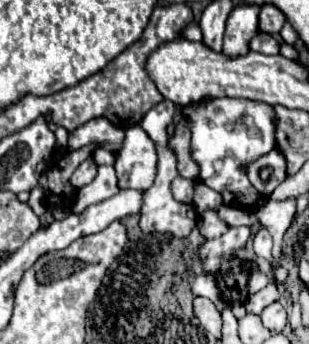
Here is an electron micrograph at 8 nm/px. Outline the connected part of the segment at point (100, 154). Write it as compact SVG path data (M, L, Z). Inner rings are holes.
M97 148L95 150L95 154L93 154L93 158L95 158L95 162L101 165L111 165L115 162L115 154L111 152L111 150L107 150L107 148Z

